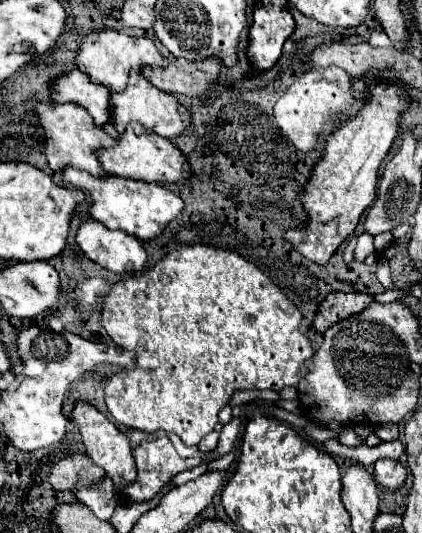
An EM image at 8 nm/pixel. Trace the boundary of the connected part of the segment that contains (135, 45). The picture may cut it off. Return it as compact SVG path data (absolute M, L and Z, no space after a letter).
M116 30L88 34L82 40L78 58L76 58L78 68L84 74L88 74L94 84L102 84L102 86L110 88L112 92L122 92L126 88L130 70L142 70L144 66L160 66L162 62L166 62L166 60L150 38L132 38L132 36L120 34Z

